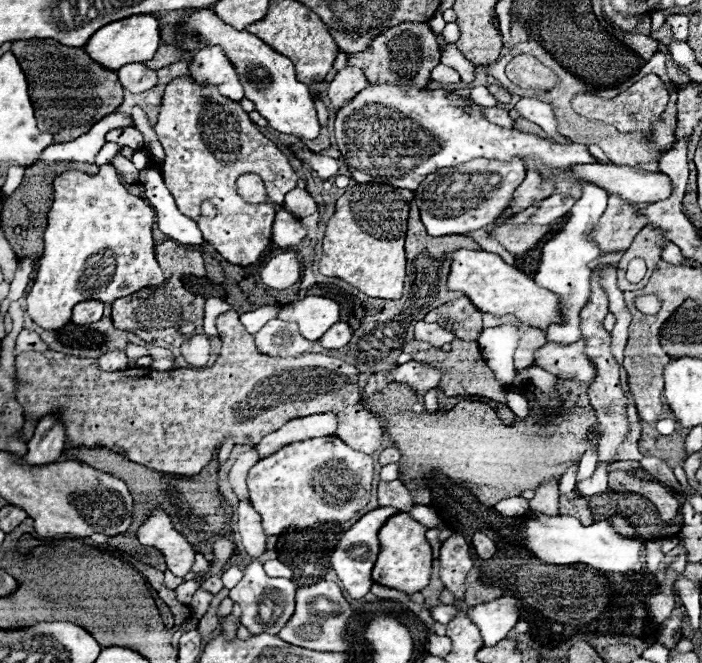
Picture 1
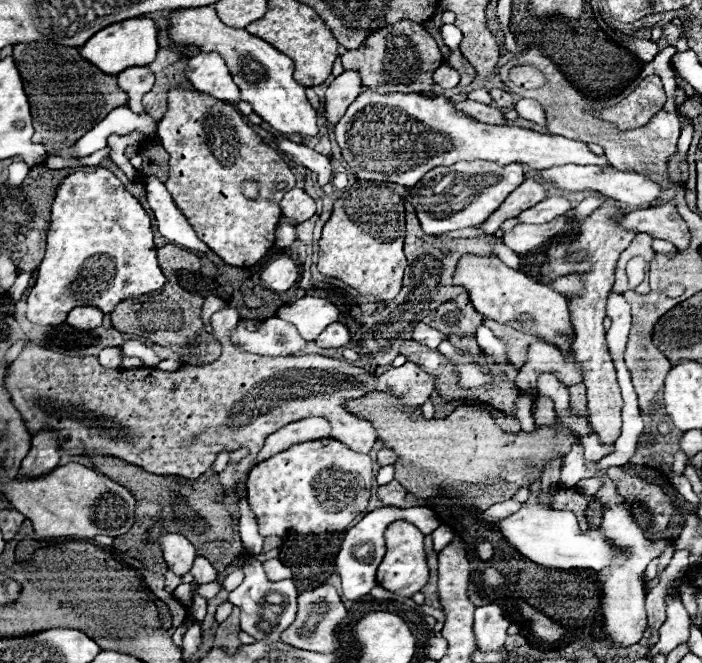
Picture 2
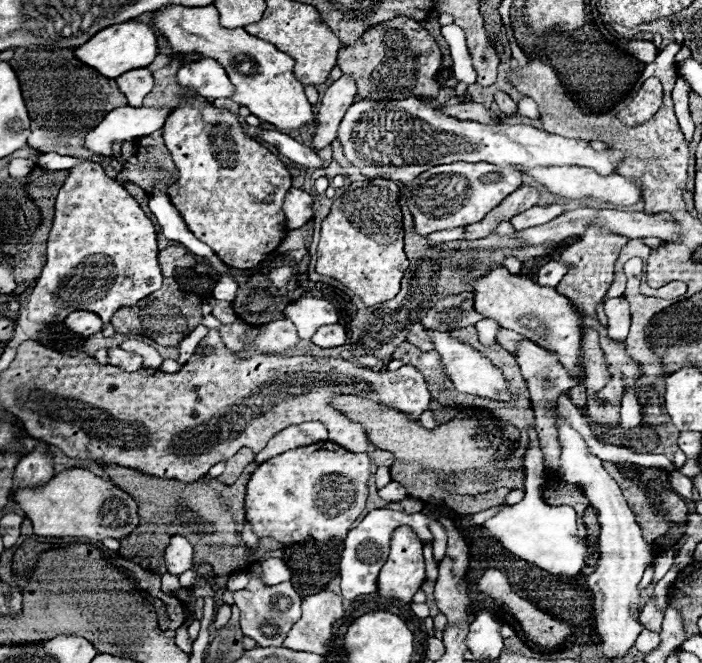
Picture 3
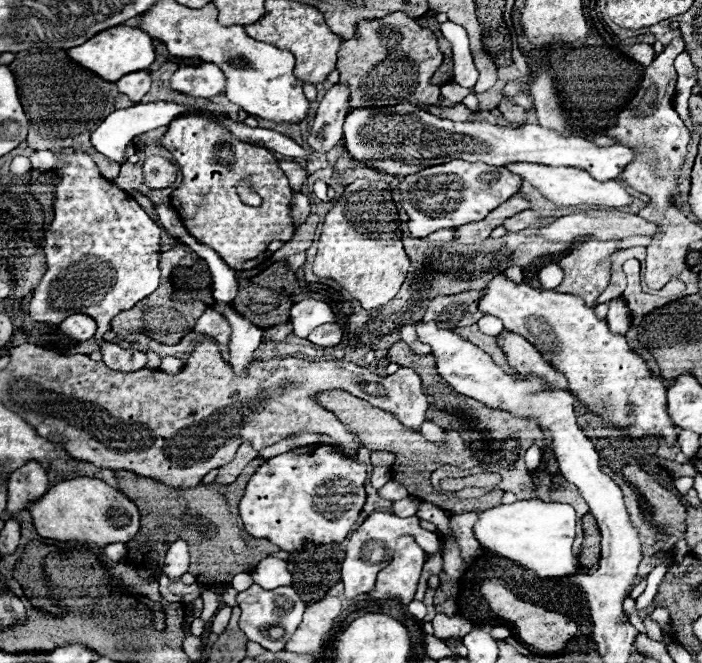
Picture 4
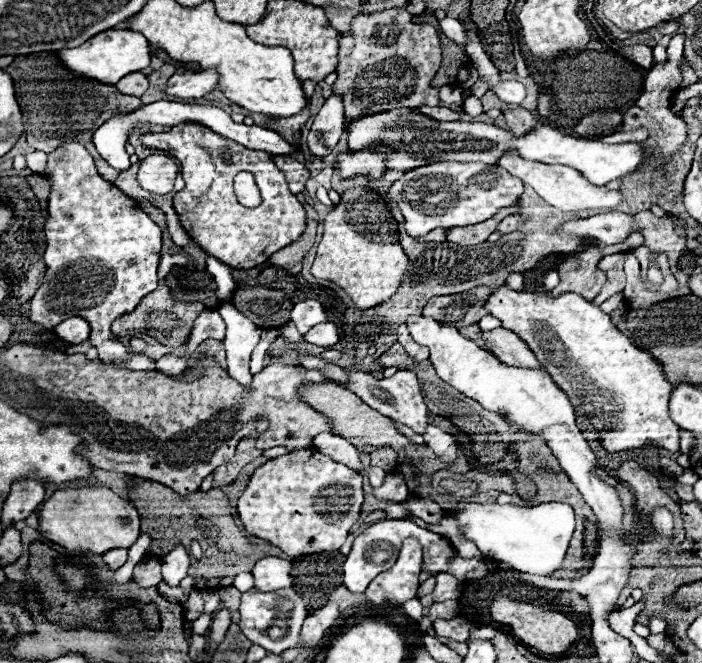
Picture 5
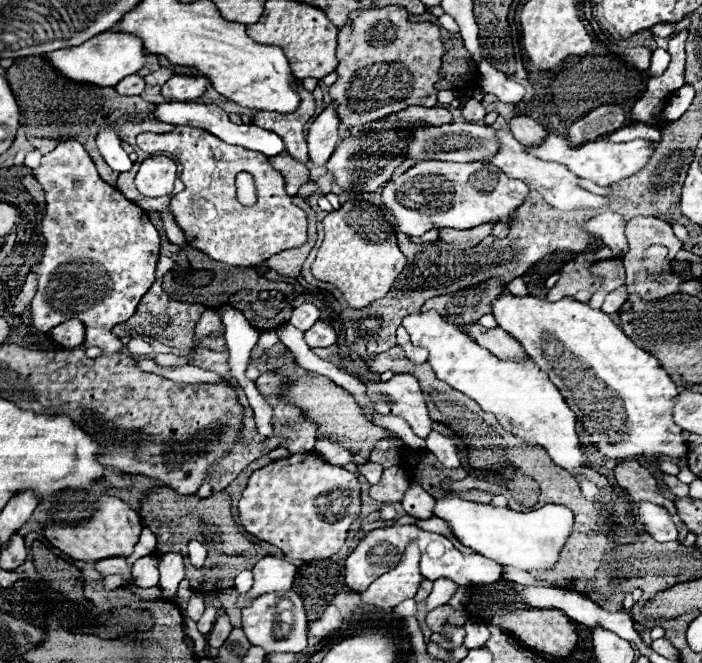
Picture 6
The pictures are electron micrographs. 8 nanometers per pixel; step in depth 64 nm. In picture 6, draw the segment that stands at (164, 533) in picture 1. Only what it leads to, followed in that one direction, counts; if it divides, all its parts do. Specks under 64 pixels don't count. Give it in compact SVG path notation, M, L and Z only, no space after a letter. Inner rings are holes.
M178 552L160 554L158 556L158 570L160 570L160 588L162 598L172 600L180 580L184 580L184 558Z

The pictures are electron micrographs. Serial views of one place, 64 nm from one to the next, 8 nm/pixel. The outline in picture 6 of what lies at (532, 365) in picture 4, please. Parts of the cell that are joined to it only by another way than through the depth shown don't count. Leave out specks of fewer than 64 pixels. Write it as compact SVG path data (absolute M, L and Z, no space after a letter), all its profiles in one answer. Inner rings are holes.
M474 322L474 324L462 324L462 330L468 332L468 336L472 336L480 346L488 348L500 360L514 360L514 358L522 360L522 358L526 358L526 352L518 344L518 340L514 340L502 328L490 328L488 330L488 328Z

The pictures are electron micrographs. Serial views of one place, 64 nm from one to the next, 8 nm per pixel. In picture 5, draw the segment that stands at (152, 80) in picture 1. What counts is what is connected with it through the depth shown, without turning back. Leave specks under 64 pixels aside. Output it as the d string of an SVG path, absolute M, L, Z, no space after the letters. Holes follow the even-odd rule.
M132 72L132 74L124 76L116 84L116 88L118 88L118 92L124 92L128 96L138 96L140 98L148 88L148 80L146 80L146 76L142 72Z

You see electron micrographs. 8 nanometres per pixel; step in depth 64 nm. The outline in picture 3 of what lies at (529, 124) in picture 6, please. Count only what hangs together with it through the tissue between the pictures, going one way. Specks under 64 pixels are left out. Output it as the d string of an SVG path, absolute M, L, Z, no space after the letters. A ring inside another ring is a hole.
M496 92L494 100L496 100L498 108L500 108L504 114L508 114L508 116L516 116L516 114L518 114L518 112L516 112L516 102L514 102L508 94L504 94L504 92Z

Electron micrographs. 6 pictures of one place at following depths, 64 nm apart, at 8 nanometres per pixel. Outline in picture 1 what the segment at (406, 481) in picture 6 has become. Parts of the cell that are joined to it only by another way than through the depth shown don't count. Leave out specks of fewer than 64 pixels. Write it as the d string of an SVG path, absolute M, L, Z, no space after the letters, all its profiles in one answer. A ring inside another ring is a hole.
M400 480L380 482L380 486L378 486L378 502L380 502L380 506L388 504L388 506L394 506L394 508L404 510L404 512L408 512L414 506L410 490Z

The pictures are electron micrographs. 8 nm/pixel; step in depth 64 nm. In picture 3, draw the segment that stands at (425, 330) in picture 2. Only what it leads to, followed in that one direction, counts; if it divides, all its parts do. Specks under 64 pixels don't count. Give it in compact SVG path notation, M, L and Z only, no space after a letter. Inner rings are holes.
M414 324L414 326L410 326L410 328L408 328L408 336L406 336L406 340L408 340L410 344L416 344L418 348L424 348L426 352L434 348L434 344L428 340L428 336L426 336L422 324Z

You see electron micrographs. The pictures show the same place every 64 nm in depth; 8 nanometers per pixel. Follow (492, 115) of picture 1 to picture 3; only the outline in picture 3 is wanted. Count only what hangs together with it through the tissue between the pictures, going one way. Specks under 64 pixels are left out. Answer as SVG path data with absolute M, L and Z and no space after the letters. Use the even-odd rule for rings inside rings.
M454 104L454 106L442 106L442 112L458 118L458 120L474 120L474 122L482 122L482 124L492 124L492 116L490 110L484 108L482 104Z

